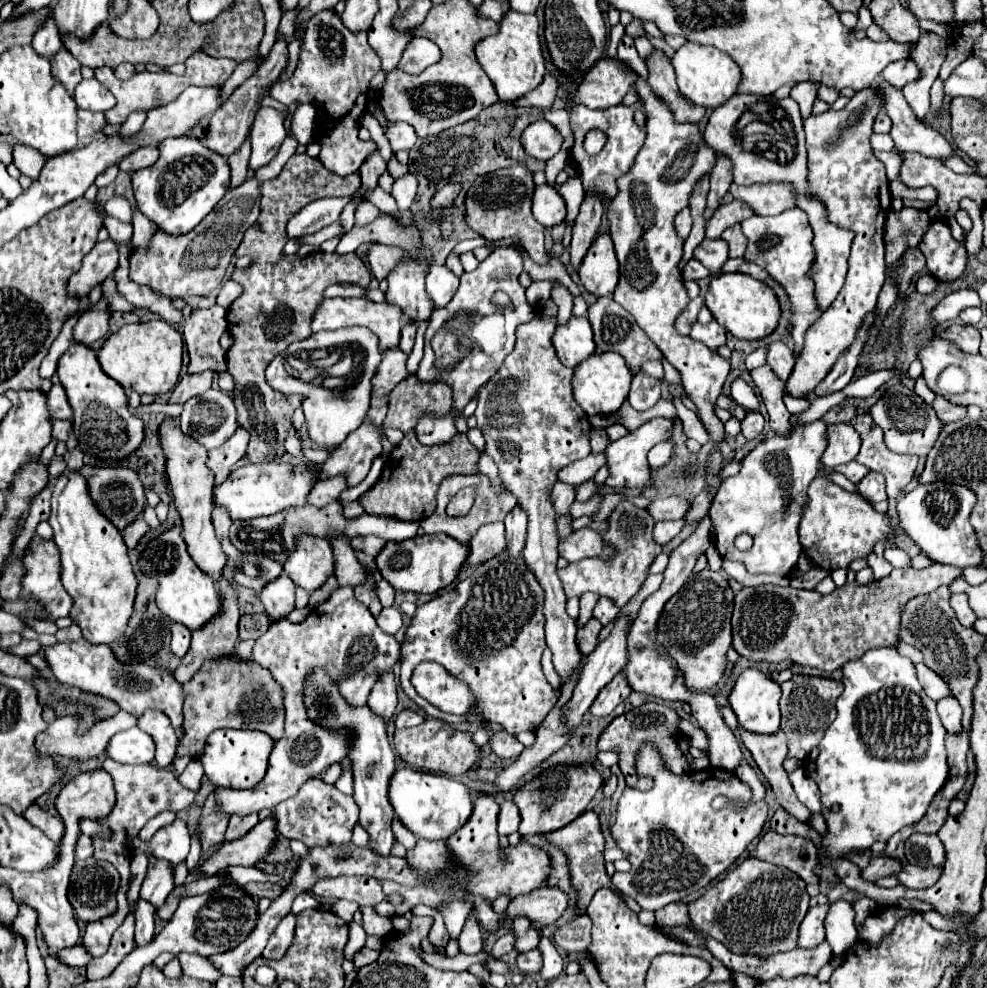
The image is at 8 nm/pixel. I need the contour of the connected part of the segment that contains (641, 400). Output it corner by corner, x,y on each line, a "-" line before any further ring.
636,372
632,380
632,390
628,396
628,402
634,410
648,410
660,400
660,386
662,382
656,378
650,378
648,374

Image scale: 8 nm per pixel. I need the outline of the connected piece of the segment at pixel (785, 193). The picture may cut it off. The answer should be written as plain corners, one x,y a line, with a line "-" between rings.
732,184
730,192
736,200
748,204
756,216
776,216
782,210
794,206
794,196
790,186
786,184
752,184
752,186
738,186

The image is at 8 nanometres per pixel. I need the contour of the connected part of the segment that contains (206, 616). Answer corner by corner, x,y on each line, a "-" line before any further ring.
172,526
170,530
152,538
148,542
146,550
142,552
138,566
140,566
142,574
158,580
156,606
170,620
180,622
190,630
198,630
200,626
204,626
208,620
212,620
220,612
218,584
210,576
200,572
198,566
192,562
190,554
186,552
186,544
182,540
182,528
180,526

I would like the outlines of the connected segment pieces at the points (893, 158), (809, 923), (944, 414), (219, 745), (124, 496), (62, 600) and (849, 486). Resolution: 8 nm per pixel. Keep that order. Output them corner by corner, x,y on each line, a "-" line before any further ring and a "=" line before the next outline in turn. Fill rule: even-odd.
874,151
875,156
883,161
886,166
886,177
890,182
898,178
898,172
900,172
900,166
902,166
902,158
896,154
896,152
879,152
=
828,904
824,906
812,906
800,924
798,934
798,948
814,948
820,942
824,942
824,918
828,914
=
936,396
936,400
932,402
932,408
936,410
936,414
942,422
954,422
954,420
962,420
966,416
966,408
954,406
942,396
=
216,730
208,736
200,762
208,780
220,788
254,788
266,774
274,740
256,730
=
84,466
80,472
86,472
90,496
98,504
98,508
110,518
110,522
118,528
124,530
136,516
142,512
146,504
144,496
144,486
138,478
138,474
132,468
114,468
114,466
=
34,536
28,548
28,554
24,556
24,566
26,566
26,574
22,578
22,600
18,602
6,602
4,610
10,614
32,614
46,610
50,614
52,620
60,618
60,616
68,616
70,608
72,608
72,598
68,596
68,592
64,590
62,582
60,582
60,554
56,550
56,544
52,540
44,540
40,536
=
820,472
820,476
826,476
828,480
832,480
834,484
838,484
838,486
842,486
844,490
848,490
848,492
856,492
856,494
860,494
860,490
858,490
858,486
856,484
852,484
848,478
844,478
842,474
824,474
824,472

